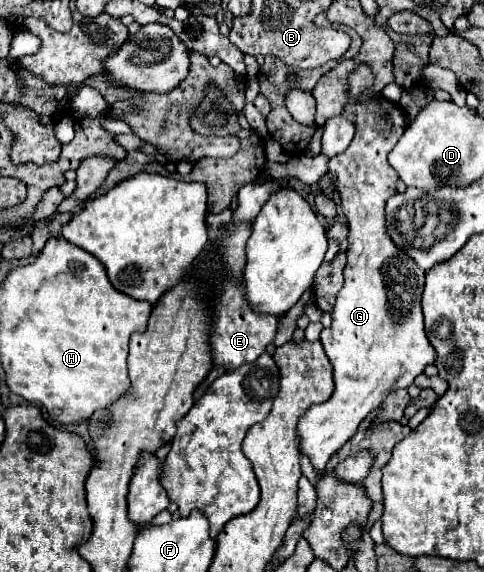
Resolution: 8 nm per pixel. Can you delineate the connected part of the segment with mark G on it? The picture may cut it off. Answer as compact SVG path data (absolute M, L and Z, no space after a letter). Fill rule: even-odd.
M360 62L358 68L354 68L352 74L346 78L346 84L348 84L350 102L344 106L344 112L352 114L356 118L356 134L354 134L354 140L350 142L350 146L346 148L346 152L342 152L340 156L336 156L328 162L328 174L332 174L336 178L336 182L332 182L328 178L328 174L324 174L318 182L322 192L328 194L328 190L330 190L340 196L342 212L344 212L344 216L348 220L348 228L350 228L348 250L346 250L348 262L344 266L344 286L338 292L338 298L336 298L336 304L332 310L332 326L322 332L322 346L334 366L336 388L334 388L334 394L328 402L310 406L308 412L298 422L298 436L300 436L300 444L302 444L300 450L302 450L302 454L306 454L312 460L314 470L324 470L330 456L346 440L352 438L358 424L370 412L378 410L390 392L394 392L398 388L408 388L414 382L414 378L418 374L422 374L424 368L428 364L432 364L436 358L436 352L432 350L432 346L424 334L422 310L420 310L420 298L422 298L422 290L424 290L424 270L420 270L420 266L416 266L416 262L412 258L400 258L400 256L404 256L404 252L388 236L386 220L384 220L386 200L396 194L396 182L398 182L396 170L388 164L388 154L396 146L400 136L404 134L408 120L406 120L404 110L384 96L372 96L364 102L360 100L362 92L374 86L374 72L372 72L370 64Z

